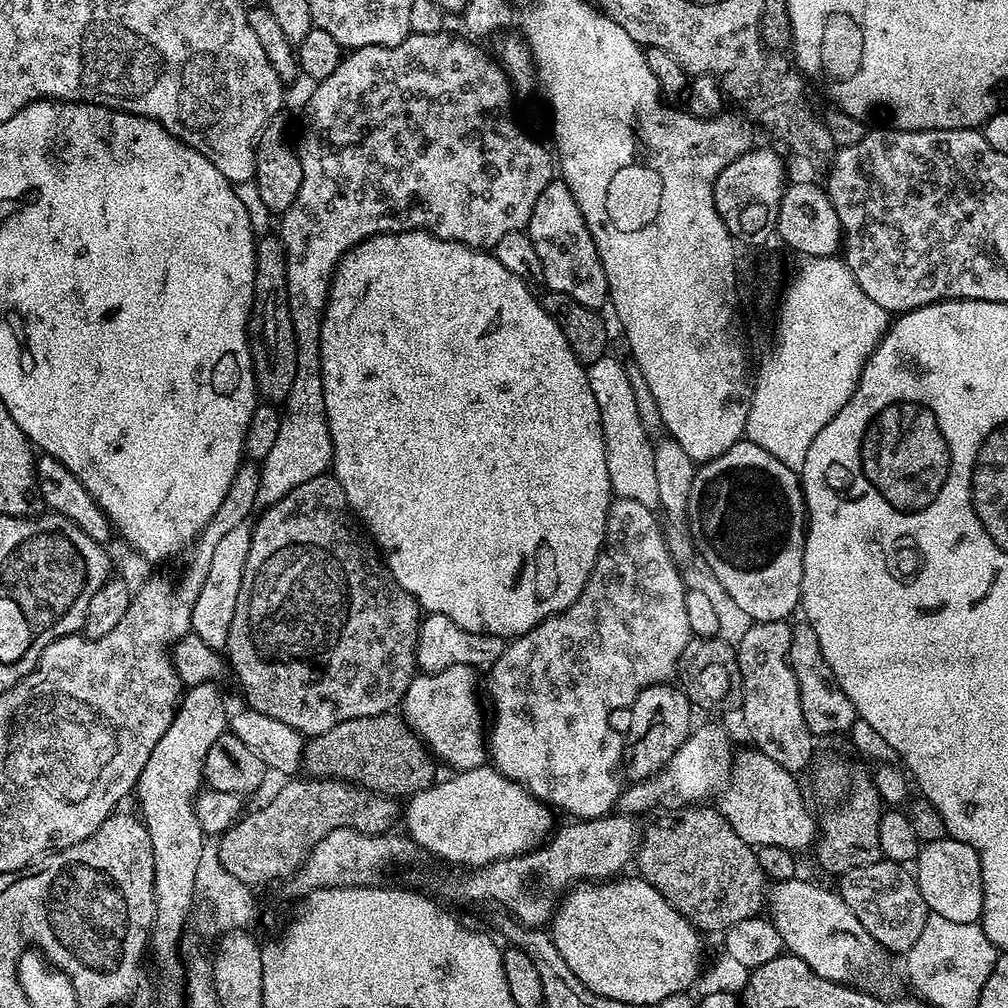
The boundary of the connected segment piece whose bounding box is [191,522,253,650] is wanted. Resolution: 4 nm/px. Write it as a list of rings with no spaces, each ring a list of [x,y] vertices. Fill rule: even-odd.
[[[245,522],[236,524],[226,538],[221,538],[210,561],[210,570],[206,570],[206,582],[194,602],[192,611],[191,635],[202,638],[208,646],[217,650],[228,647],[230,622],[234,622],[234,606],[238,606],[238,590],[242,590],[242,574],[246,574],[246,558],[250,558],[250,542],[253,525]]]

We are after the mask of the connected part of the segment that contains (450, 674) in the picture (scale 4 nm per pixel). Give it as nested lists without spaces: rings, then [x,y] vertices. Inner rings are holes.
[[[450,666],[450,670],[417,674],[412,677],[402,701],[402,715],[412,727],[412,731],[428,745],[428,751],[441,765],[449,764],[456,772],[485,767],[490,756],[486,743],[486,712],[485,709],[484,712],[480,709],[480,696],[476,693],[476,676],[477,669],[470,666]]]

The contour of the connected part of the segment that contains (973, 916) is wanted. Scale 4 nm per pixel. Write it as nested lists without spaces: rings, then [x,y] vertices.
[[[951,838],[921,843],[920,852],[914,861],[914,875],[929,913],[950,918],[955,922],[977,923],[979,921],[984,897],[982,866],[972,846]]]

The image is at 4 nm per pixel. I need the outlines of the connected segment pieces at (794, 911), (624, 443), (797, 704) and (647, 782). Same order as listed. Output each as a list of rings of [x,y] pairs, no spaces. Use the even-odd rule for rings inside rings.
[[[800,878],[777,880],[767,889],[766,906],[770,910],[768,918],[778,930],[785,949],[802,958],[819,977],[850,984],[860,977],[880,980],[887,972],[887,951],[862,926],[839,891],[832,889],[831,892],[820,884]]]
[[[605,354],[598,362],[587,365],[586,371],[594,402],[598,402],[606,446],[606,470],[610,470],[613,493],[619,499],[642,502],[642,506],[655,509],[660,499],[658,477],[654,474],[654,444],[642,426],[642,418],[638,418],[638,405],[634,402],[634,390],[630,390],[630,378],[626,378],[624,364],[616,361],[612,354]]]
[[[775,620],[761,624],[752,622],[747,626],[735,649],[748,736],[756,743],[753,744],[755,751],[766,754],[766,758],[774,758],[787,772],[803,773],[812,763],[814,737],[806,726],[806,718],[802,718],[802,698],[788,661],[792,624],[788,620]]]
[[[716,724],[697,725],[658,774],[633,781],[628,786],[630,788],[621,789],[613,811],[619,816],[634,818],[654,808],[671,810],[701,803],[711,792],[717,793],[724,786],[730,774],[731,761],[732,749],[725,730]]]

